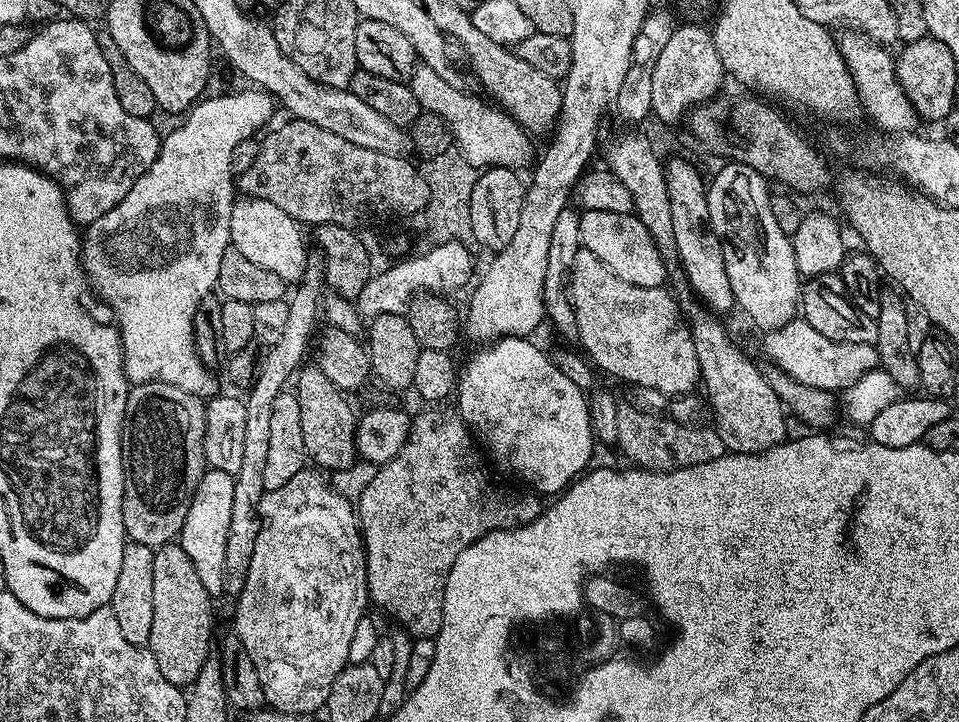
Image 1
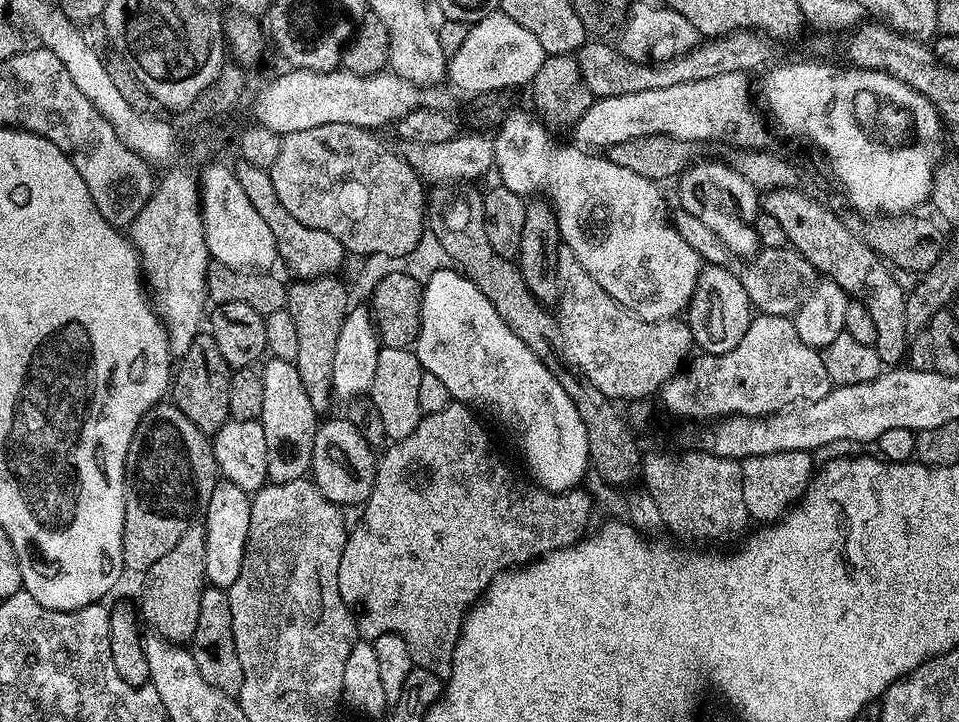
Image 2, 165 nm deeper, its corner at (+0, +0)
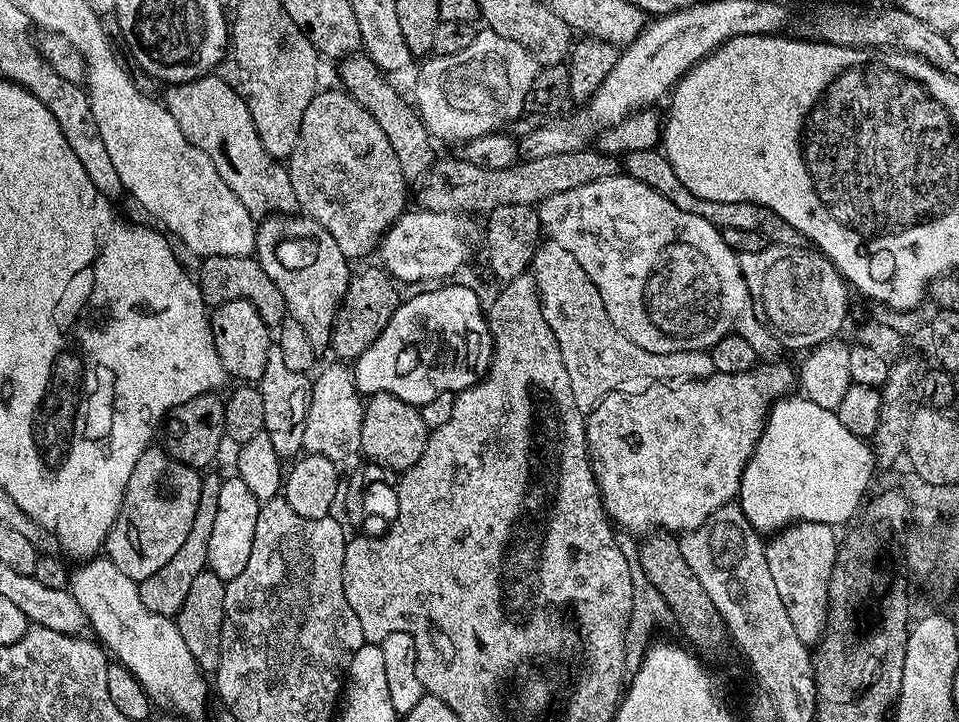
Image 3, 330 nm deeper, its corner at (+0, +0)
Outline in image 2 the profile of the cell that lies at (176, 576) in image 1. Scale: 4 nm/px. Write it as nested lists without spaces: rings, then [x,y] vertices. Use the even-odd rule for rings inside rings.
[[[203,523],[186,526],[182,538],[154,566],[143,573],[144,593],[140,596],[139,615],[153,633],[169,644],[187,645],[194,638],[198,626],[198,605],[206,587],[206,530]]]

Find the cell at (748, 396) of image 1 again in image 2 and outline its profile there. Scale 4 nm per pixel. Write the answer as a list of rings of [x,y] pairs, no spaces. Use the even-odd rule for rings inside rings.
[[[775,452],[769,456],[747,456],[741,463],[742,498],[753,521],[775,524],[799,501],[814,479],[812,452]]]

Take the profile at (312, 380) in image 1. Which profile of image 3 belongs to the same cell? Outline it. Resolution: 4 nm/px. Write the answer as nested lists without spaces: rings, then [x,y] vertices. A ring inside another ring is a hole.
[[[277,214],[263,217],[256,225],[254,257],[266,275],[278,286],[285,299],[287,315],[302,322],[302,330],[310,337],[310,346],[323,353],[332,342],[332,323],[344,301],[348,283],[354,272],[347,256],[338,250],[338,242],[330,238],[324,227],[307,214]]]

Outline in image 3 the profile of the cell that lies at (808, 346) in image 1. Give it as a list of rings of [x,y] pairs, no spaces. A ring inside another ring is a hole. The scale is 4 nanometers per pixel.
[[[760,362],[753,366],[749,372],[718,372],[701,380],[685,380],[683,382],[652,382],[641,392],[636,390],[617,390],[612,392],[605,400],[601,400],[595,408],[586,416],[586,431],[588,434],[588,454],[592,462],[592,471],[596,473],[596,485],[600,488],[600,499],[604,501],[604,511],[608,513],[608,519],[617,529],[625,528],[633,532],[636,538],[643,537],[649,530],[663,530],[673,534],[687,534],[714,514],[723,504],[731,504],[739,497],[740,479],[748,459],[764,433],[764,426],[768,413],[777,400],[783,400],[797,387],[798,376],[788,364],[776,364],[780,362]]]

